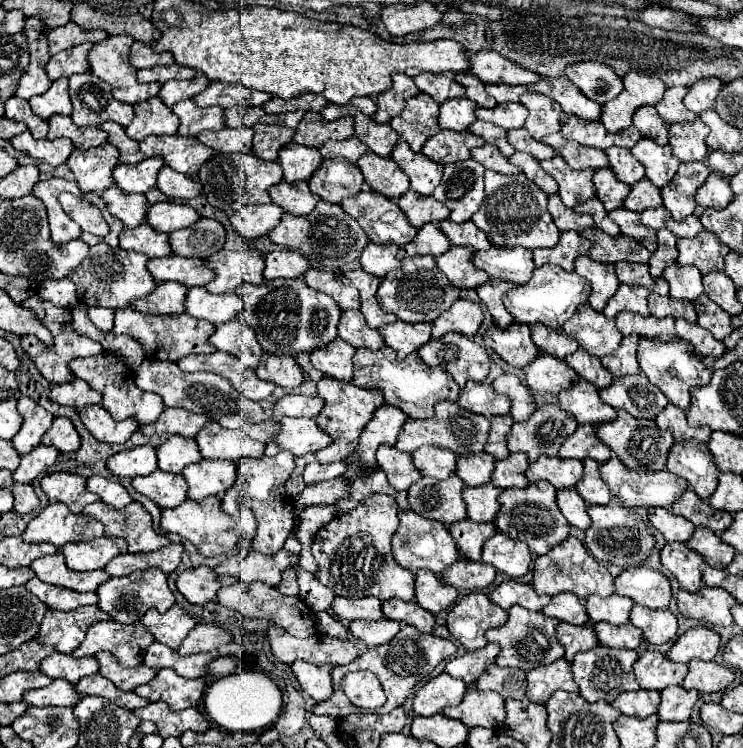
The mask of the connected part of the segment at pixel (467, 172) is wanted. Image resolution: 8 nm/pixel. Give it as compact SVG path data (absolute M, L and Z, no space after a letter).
M474 159L444 167L444 175L434 189L434 197L450 207L450 221L468 221L484 199L484 167Z

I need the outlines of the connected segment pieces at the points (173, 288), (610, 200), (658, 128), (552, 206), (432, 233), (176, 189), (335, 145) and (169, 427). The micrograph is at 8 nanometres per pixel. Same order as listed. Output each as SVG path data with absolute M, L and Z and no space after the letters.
M158 283L152 295L132 303L136 311L150 315L176 315L184 311L184 297L188 289L180 283Z
M598 169L594 173L594 187L596 187L596 197L604 203L606 211L618 209L630 191L628 185L614 179L610 169Z
M640 107L640 111L636 111L634 121L636 129L640 129L640 133L652 141L656 141L658 145L666 145L668 143L668 123L664 123L664 119L660 119L660 115L656 113L654 107Z
M550 195L548 197L548 211L552 213L552 219L554 219L554 223L556 223L556 227L560 231L574 229L574 231L580 233L580 231L584 231L584 229L594 225L590 215L578 215L572 209L564 207L564 203L562 203L562 199L558 195Z
M428 223L422 229L418 229L416 237L404 245L398 253L400 259L406 257L418 257L418 255L432 255L432 257L440 257L442 253L446 253L450 247L450 241L444 237L444 233L438 229L438 225Z
M162 167L158 173L158 183L156 187L170 199L194 199L196 195L200 195L202 187L196 179L190 179L188 175L182 175L170 167Z
M350 137L350 139L344 139L344 141L328 141L320 147L320 153L322 153L324 159L344 157L350 163L356 163L366 151L368 151L368 147L356 137Z
M164 409L158 421L144 425L140 431L144 435L182 435L192 439L206 421L210 421L206 415L192 413L188 409Z

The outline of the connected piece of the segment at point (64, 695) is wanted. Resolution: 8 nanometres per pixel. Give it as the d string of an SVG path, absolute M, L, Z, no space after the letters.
M62 679L52 681L44 689L26 691L24 697L22 697L22 701L26 701L28 705L34 705L34 707L50 707L50 705L74 707L80 699L82 699L82 695L74 691L72 683L64 683Z

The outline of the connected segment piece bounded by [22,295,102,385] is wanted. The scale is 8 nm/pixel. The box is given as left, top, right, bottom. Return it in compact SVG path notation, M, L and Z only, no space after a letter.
M36 295L30 297L30 299L26 299L26 301L22 303L22 307L34 311L36 317L42 321L42 325L46 325L50 330L50 333L52 333L52 349L42 347L42 343L40 343L38 339L34 339L32 335L22 337L22 349L24 349L26 355L34 361L34 365L36 365L36 369L42 373L42 377L48 379L52 385L62 385L62 383L66 383L66 381L72 381L72 373L70 373L70 369L68 369L68 361L70 361L70 359L74 359L74 357L92 356L102 351L100 343L88 339L86 335L76 335L76 331L74 331L72 325L70 325L72 315L70 315L68 309L60 309L60 307L48 303L48 301L44 301L44 299L36 297Z

